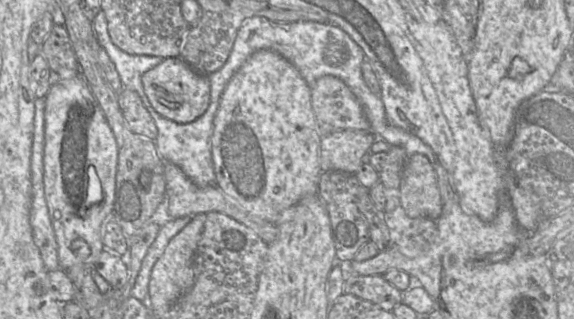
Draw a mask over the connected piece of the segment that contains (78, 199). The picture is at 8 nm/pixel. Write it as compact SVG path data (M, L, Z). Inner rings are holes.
M79 75L69 79L60 79L53 83L45 97L45 143L44 143L44 156L43 156L43 183L44 183L44 195L49 211L50 221L54 230L56 242L58 245L58 259L59 269L67 271L73 266L93 266L98 260L101 252L104 249L101 233L102 225L104 221L112 214L113 202L115 196L115 180L116 170L118 162L118 147L114 134L108 125L108 122L104 116L104 113L92 93L87 81Z

